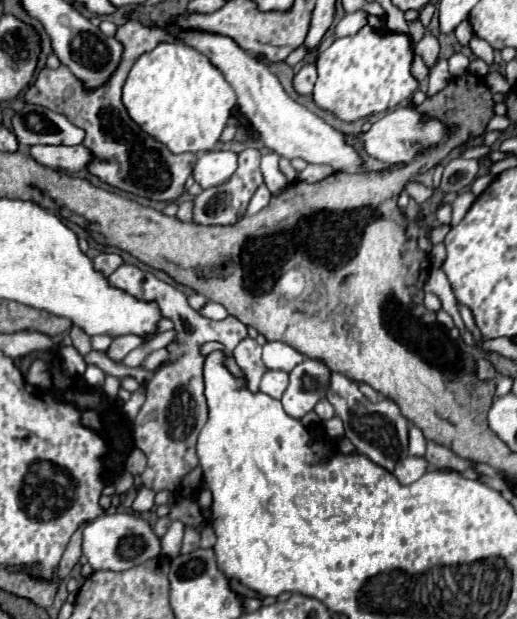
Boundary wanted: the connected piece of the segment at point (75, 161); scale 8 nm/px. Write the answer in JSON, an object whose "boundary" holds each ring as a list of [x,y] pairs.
{"boundary":[[[34,145],[34,147],[30,147],[30,155],[40,165],[46,165],[52,169],[62,169],[62,171],[82,171],[94,161],[94,155],[84,145],[76,145],[76,147]]]}

